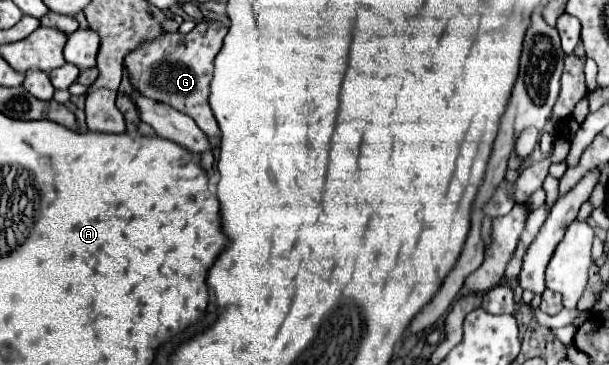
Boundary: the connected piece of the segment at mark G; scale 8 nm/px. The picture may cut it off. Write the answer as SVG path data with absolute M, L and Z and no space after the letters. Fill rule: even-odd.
M204 19L186 35L178 33L178 31L162 33L154 41L140 43L134 51L130 51L126 55L126 61L124 61L128 75L130 75L130 83L142 95L146 95L154 101L166 103L166 105L174 107L176 111L192 117L208 137L218 137L220 129L218 129L214 113L208 105L208 97L210 97L210 79L212 79L212 69L214 69L214 57L218 55L226 33L228 33L228 29L222 23Z

